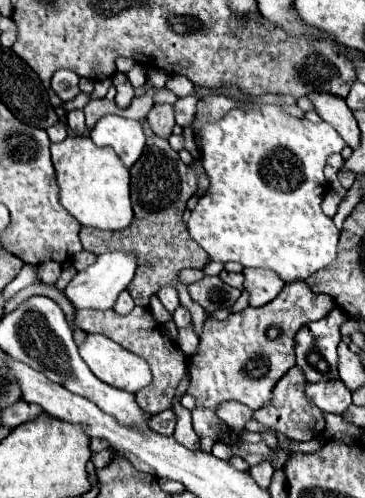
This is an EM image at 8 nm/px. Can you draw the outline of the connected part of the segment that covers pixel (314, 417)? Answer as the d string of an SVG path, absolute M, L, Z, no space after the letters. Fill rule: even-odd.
M293 366L277 382L271 404L267 404L255 412L255 420L273 428L275 432L281 430L281 434L285 434L287 438L297 440L297 442L307 442L307 440L317 438L325 428L325 414L321 410L317 410L317 406L311 406L311 402L307 402L307 396L303 396L303 386L307 386L307 380L303 378L303 370L299 370L299 366Z

